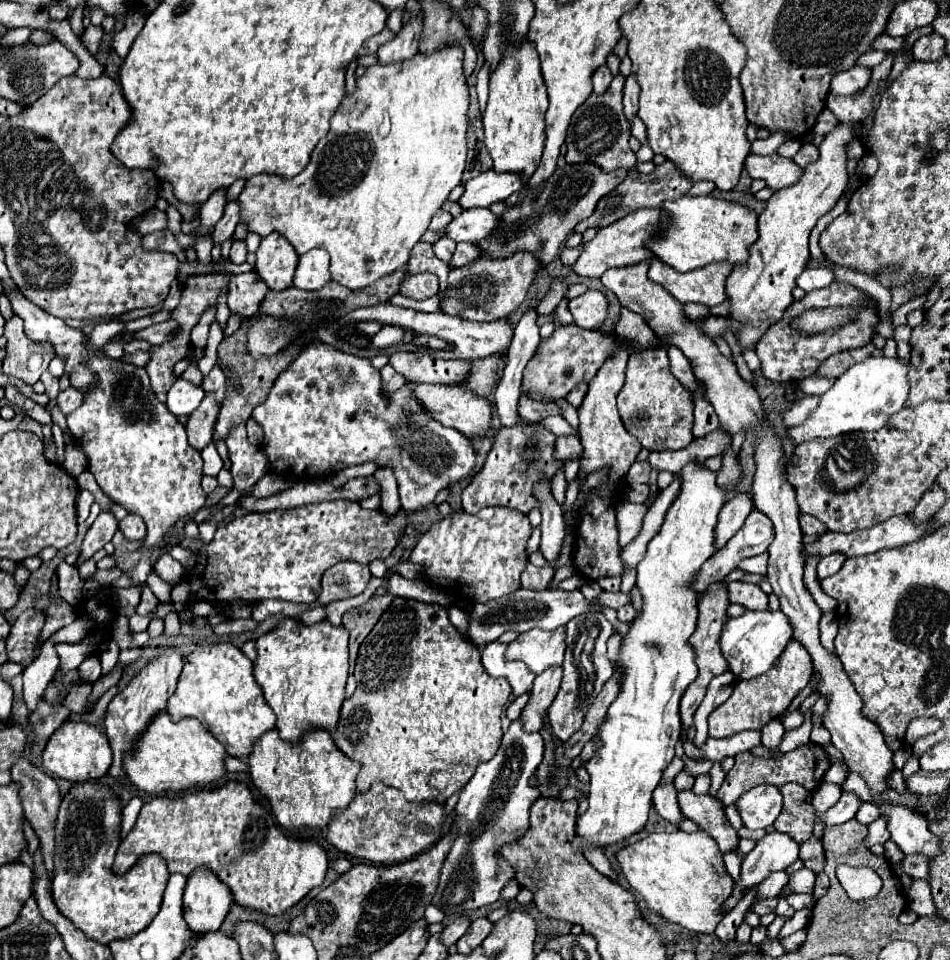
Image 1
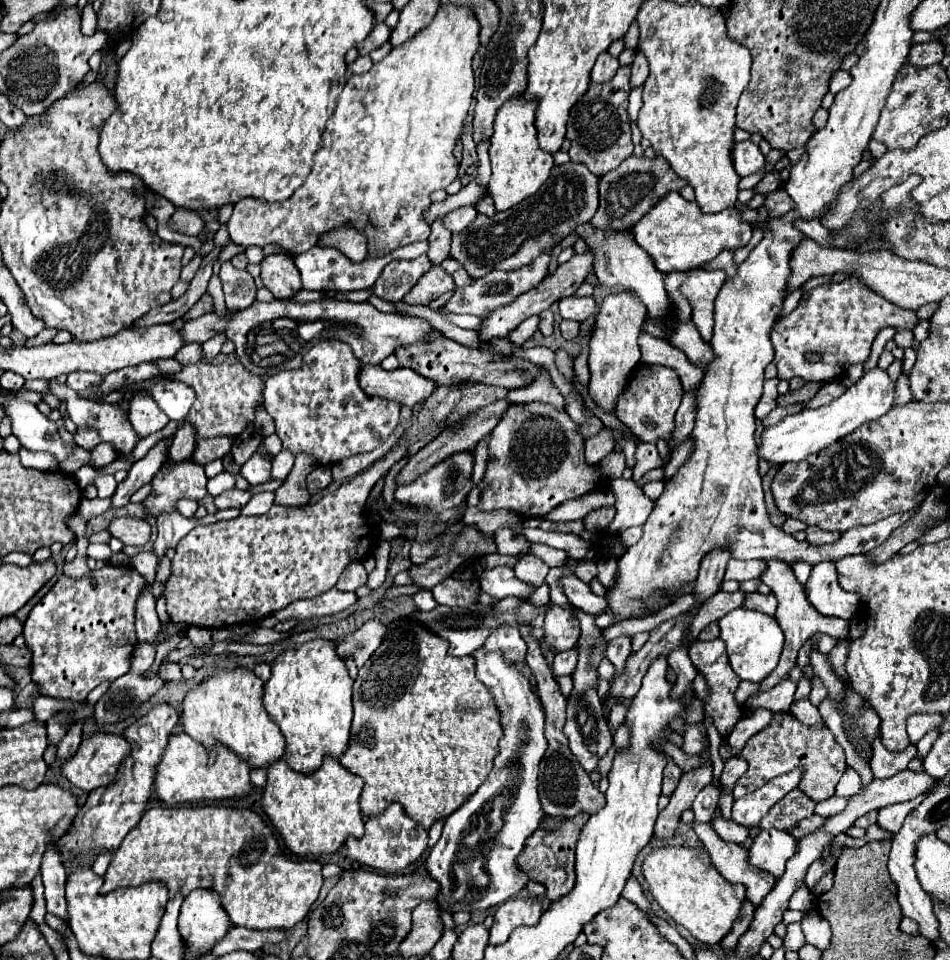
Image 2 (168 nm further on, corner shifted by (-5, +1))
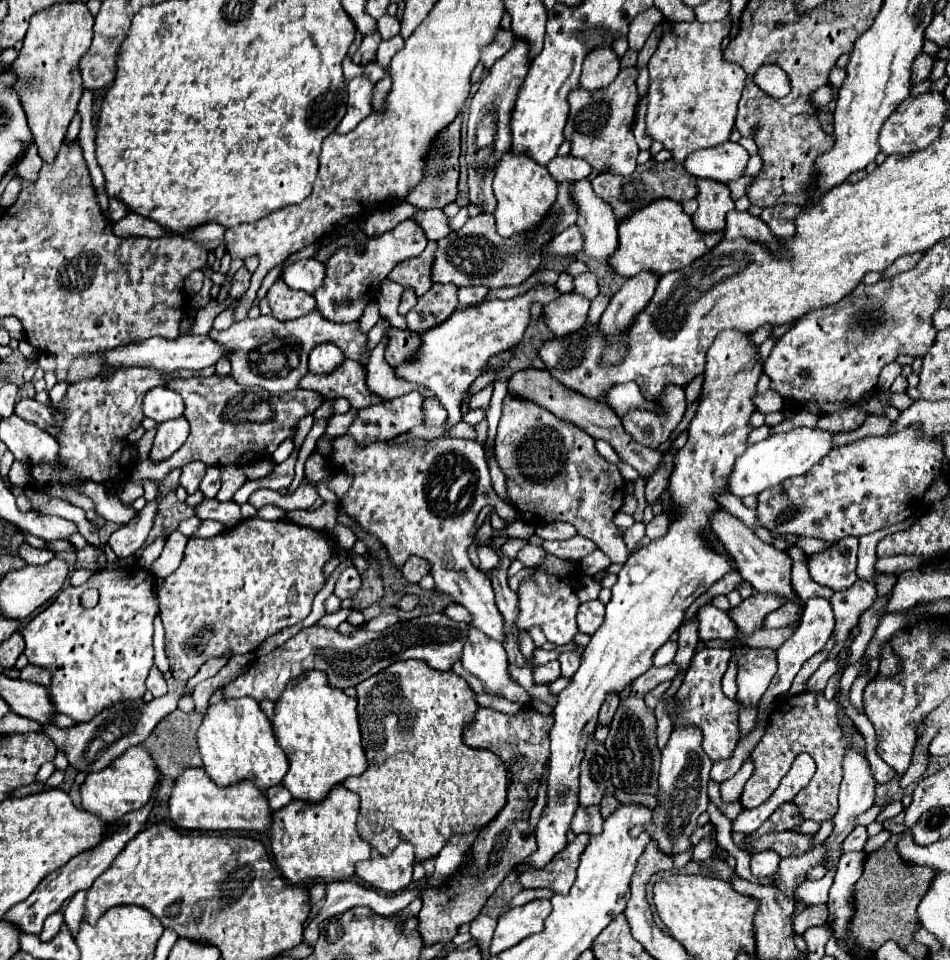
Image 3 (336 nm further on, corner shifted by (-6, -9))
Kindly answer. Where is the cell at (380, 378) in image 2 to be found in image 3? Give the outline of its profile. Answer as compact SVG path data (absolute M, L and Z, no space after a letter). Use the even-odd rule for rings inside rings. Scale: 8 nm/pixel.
M345 359L335 371L327 375L307 373L299 385L299 389L313 389L319 391L325 399L339 399L345 397L355 409L369 407L373 403L381 403L379 397L369 393L365 385L365 369L355 363L353 359Z

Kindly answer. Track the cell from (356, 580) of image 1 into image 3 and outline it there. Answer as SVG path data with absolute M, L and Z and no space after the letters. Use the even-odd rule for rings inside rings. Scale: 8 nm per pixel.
M349 565L341 571L341 575L335 583L335 595L339 599L347 599L347 597L355 595L359 591L359 587L361 587L361 575L353 565Z

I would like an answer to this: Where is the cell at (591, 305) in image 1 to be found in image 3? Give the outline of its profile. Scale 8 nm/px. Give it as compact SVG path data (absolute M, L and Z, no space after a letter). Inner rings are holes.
M579 293L561 295L559 299L547 303L543 307L541 319L553 331L557 337L569 335L587 323L587 311L589 311L589 299L585 299Z

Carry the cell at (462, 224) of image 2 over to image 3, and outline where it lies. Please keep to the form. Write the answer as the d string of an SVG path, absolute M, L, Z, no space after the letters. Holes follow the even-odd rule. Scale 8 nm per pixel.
M441 209L417 211L417 215L413 215L411 219L423 229L423 233L429 241L439 241L439 239L443 239L443 235L451 233L451 229L447 227L447 217Z

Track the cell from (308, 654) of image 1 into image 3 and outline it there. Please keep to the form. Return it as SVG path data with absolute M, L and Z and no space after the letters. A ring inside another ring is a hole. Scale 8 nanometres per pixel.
M307 671L307 675L295 679L287 691L283 691L279 703L275 703L273 731L281 749L289 757L289 773L283 785L293 799L319 803L335 785L341 785L347 777L357 777L367 769L367 757L361 743L357 701L343 691L327 687L327 679L321 671Z

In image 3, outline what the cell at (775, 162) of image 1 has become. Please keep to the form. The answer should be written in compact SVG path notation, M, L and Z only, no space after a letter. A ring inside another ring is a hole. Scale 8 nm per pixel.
M727 141L717 147L693 151L683 165L693 177L727 183L743 175L747 159L749 153L739 143Z

